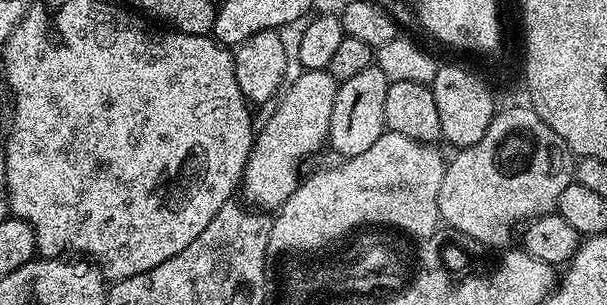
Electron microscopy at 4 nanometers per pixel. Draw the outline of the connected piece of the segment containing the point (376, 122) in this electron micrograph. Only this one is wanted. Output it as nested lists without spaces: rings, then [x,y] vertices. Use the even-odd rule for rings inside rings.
[[[377,66],[361,70],[354,78],[342,81],[337,90],[337,102],[333,102],[333,118],[329,118],[327,144],[336,152],[336,157],[346,158],[365,154],[385,131],[385,90],[387,75]]]

